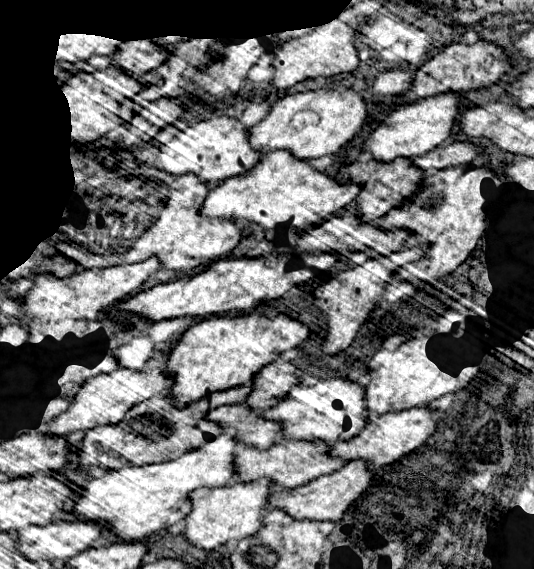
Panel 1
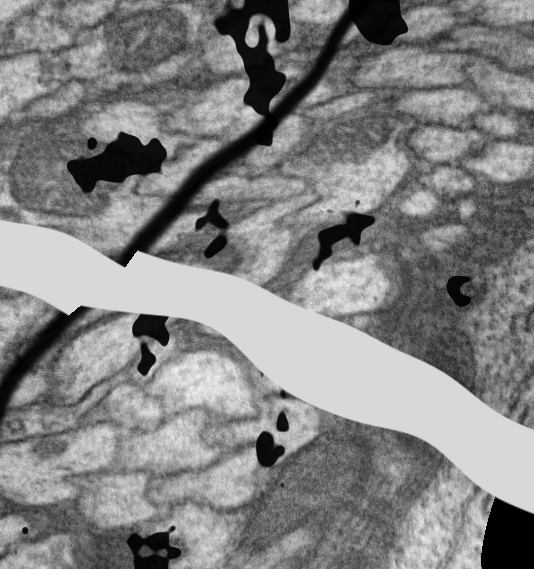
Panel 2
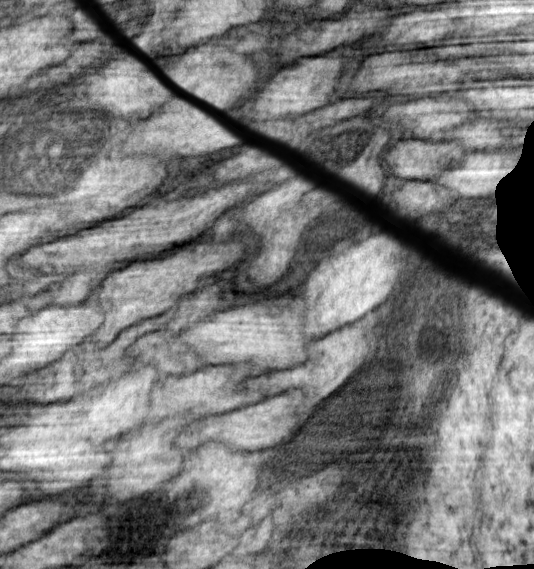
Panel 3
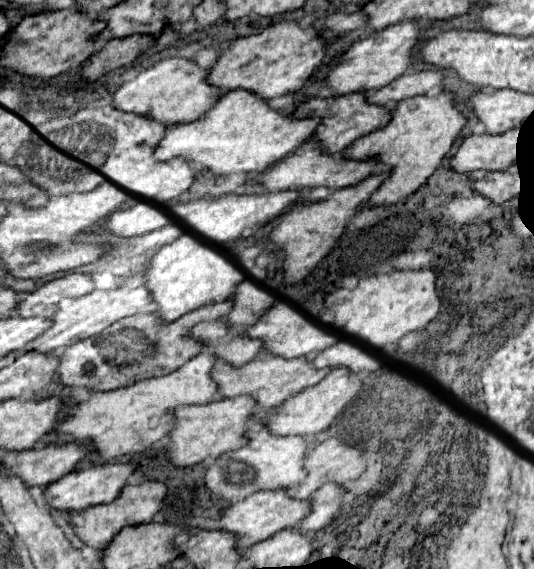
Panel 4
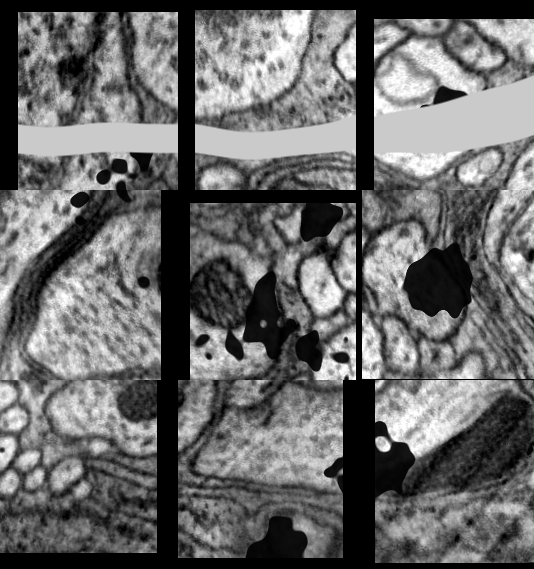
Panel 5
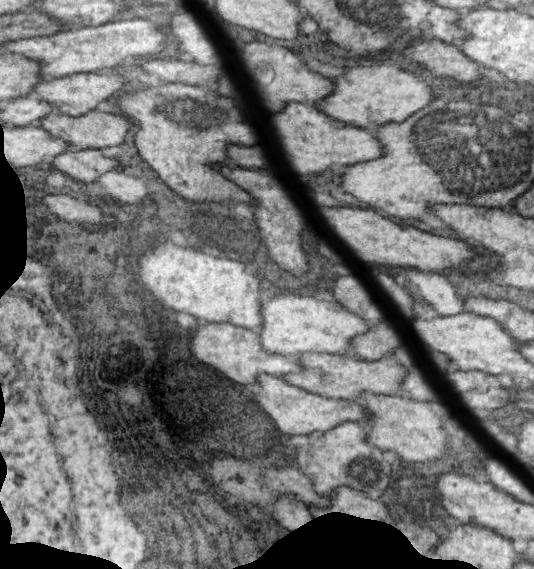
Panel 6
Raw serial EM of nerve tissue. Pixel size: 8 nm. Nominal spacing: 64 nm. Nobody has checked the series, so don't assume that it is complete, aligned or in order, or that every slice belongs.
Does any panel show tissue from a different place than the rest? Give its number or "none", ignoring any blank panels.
5

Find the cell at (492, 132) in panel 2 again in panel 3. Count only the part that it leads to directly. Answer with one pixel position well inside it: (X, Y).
(474, 133)

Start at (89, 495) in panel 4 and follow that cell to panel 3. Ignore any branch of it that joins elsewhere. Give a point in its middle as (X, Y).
(7, 534)

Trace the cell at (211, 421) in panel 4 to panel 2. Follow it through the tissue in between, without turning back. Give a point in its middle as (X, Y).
(112, 501)

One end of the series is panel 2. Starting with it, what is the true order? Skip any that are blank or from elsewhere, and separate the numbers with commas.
2, 3, 6, 1, 4

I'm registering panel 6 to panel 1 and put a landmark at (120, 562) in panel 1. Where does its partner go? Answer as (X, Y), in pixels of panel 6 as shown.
(493, 473)

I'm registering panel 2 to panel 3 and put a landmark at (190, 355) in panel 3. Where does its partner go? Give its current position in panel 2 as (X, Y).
(167, 398)

